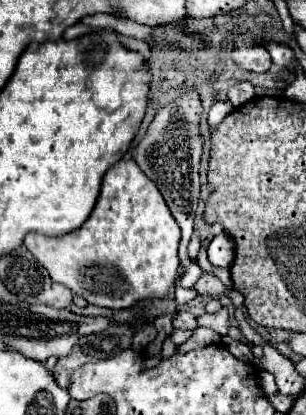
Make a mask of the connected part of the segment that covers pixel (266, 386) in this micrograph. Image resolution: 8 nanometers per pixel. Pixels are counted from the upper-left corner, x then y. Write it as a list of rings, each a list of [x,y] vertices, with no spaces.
[[[262,371],[259,375],[258,384],[265,394],[275,394],[278,392],[278,388],[275,383],[273,374]]]

